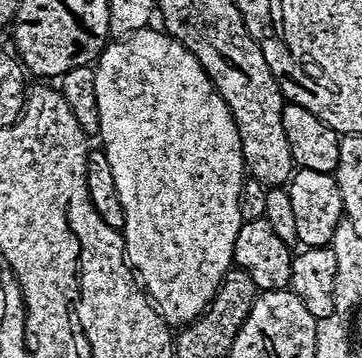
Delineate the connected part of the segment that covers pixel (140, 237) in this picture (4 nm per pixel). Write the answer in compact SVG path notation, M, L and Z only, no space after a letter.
M150 26L140 28L130 36L114 39L105 45L100 56L95 61L93 68L95 78L95 95L98 98L99 108L99 140L102 140L103 150L107 154L107 162L111 162L111 170L115 174L115 187L119 190L119 202L123 202L123 214L125 226L123 235L125 238L125 255L133 269L144 293L152 300L161 317L170 326L184 326L190 324L196 316L208 308L213 301L213 295L219 290L223 278L230 268L234 267L233 251L235 250L235 238L239 234L243 223L239 210L239 194L241 186L247 176L245 159L241 153L241 139L239 130L233 121L231 110L223 102L218 94L217 87L211 82L211 78L199 66L199 58L187 50L177 39L170 36L164 30L158 30Z

